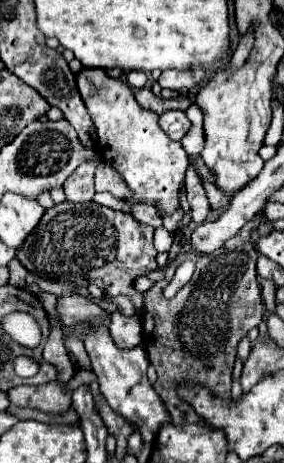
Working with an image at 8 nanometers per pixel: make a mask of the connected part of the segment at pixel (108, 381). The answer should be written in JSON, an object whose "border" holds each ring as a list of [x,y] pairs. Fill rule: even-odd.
{"border":[[[93,325],[89,327],[85,335],[85,349],[89,353],[91,367],[99,377],[99,389],[103,397],[107,399],[109,407],[115,413],[123,415],[127,421],[135,423],[143,441],[153,443],[159,433],[159,425],[171,423],[171,417],[167,417],[167,409],[163,409],[163,401],[159,401],[159,395],[147,381],[149,361],[147,361],[147,351],[143,349],[143,345],[137,345],[135,349],[129,349],[129,351],[115,349],[109,329],[105,325]]]}

